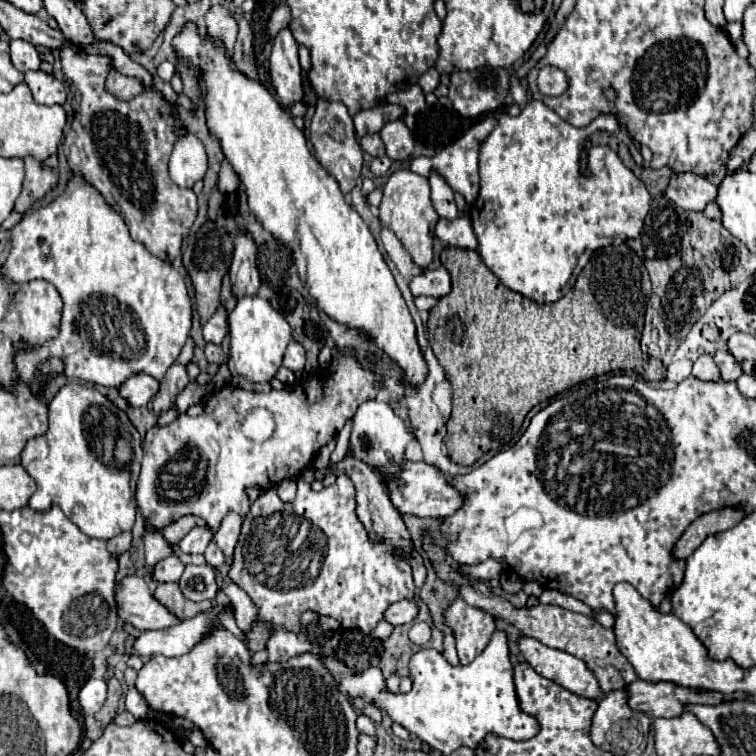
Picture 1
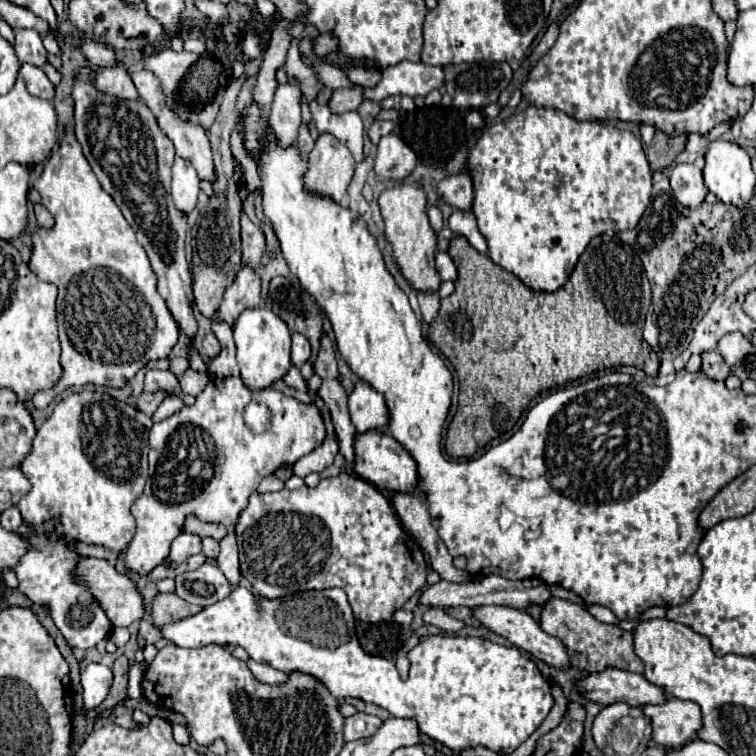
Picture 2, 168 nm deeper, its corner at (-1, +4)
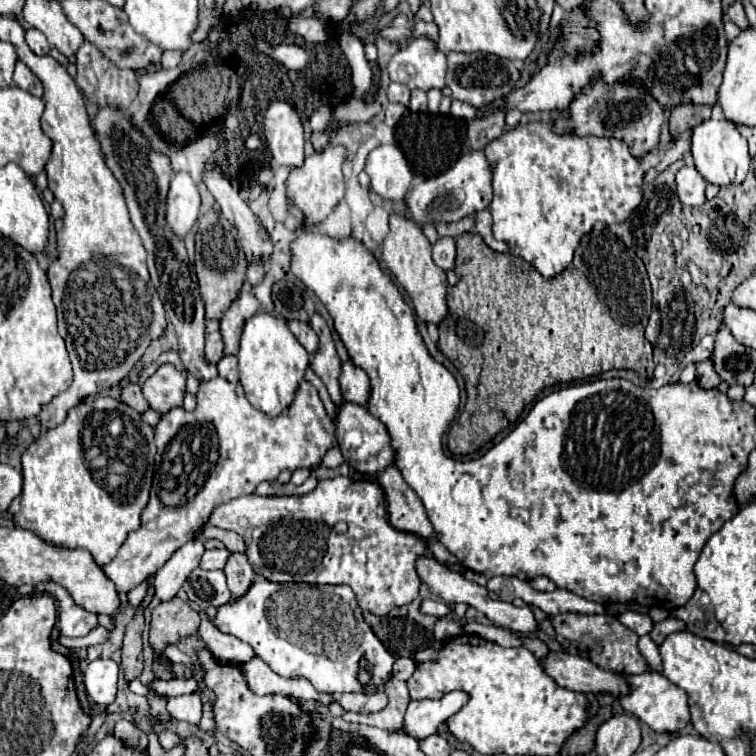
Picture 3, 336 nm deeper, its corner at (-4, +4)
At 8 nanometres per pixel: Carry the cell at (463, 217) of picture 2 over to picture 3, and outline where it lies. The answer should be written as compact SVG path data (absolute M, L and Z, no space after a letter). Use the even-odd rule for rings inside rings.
M488 209L478 211L476 213L476 233L486 241L486 245L498 253L506 253L508 251L508 243L494 239L492 235L492 215Z

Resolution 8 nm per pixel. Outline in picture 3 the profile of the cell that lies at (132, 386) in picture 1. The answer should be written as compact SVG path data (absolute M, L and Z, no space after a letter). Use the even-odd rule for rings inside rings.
M160 365L142 387L150 409L166 415L172 407L182 407L186 393L186 375L174 365Z

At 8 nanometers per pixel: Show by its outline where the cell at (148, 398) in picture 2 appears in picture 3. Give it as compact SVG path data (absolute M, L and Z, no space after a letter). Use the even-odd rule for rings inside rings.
M128 383L124 389L122 389L122 397L120 397L128 407L132 407L132 409L136 409L138 413L144 413L144 411L148 411L150 407L148 407L148 401L144 399L144 395L142 395L142 389L138 387L138 385L134 385L134 383Z

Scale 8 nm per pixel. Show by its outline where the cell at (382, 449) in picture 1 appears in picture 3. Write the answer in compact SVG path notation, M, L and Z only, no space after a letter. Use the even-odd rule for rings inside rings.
M344 361L340 373L340 391L346 401L366 405L370 395L370 383L368 375L364 375L364 369L356 367L352 361Z

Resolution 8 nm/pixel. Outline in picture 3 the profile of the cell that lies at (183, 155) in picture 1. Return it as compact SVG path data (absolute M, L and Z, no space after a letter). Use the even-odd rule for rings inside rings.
M176 173L170 181L170 191L166 197L166 223L178 239L184 239L192 229L198 209L200 195L192 177L188 173Z

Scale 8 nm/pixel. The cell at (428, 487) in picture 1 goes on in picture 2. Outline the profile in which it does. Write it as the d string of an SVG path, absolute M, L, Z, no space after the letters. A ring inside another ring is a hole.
M369 431L357 435L355 439L355 473L373 483L377 489L387 489L391 493L419 493L419 473L415 459L397 443L391 435L383 431Z

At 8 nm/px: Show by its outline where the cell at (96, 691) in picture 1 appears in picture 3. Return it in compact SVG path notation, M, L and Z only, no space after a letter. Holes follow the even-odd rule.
M94 659L84 667L84 685L88 697L98 707L108 707L118 691L118 665L112 659Z

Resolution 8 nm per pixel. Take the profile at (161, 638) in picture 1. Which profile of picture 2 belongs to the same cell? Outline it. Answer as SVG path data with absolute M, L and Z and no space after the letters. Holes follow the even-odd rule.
M237 585L225 599L205 607L197 615L167 623L161 627L163 639L175 643L177 647L205 647L205 645L241 645L251 659L269 663L279 671L303 671L317 677L327 689L337 697L359 697L367 703L375 703L387 709L393 717L417 719L417 727L423 735L447 745L453 751L469 749L475 745L483 745L497 753L515 751L527 737L543 723L553 707L553 697L547 679L541 675L537 665L527 659L515 647L495 645L487 639L479 637L449 637L449 635L433 635L423 639L417 647L407 653L411 661L409 679L401 681L397 675L390 677L390 661L377 655L367 655L355 635L355 619L351 607L347 603L347 595L343 589L323 589L323 591L305 591L293 593L283 599L263 599L255 597L253 591Z

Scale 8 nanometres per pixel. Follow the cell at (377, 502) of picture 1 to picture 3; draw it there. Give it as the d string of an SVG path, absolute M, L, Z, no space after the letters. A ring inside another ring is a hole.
M320 313L312 315L310 327L318 333L318 351L314 353L314 357L310 361L310 367L324 381L324 385L328 387L328 393L330 393L332 401L336 405L340 405L342 403L340 385L338 385L338 377L340 377L340 357L336 353L332 333L330 333L330 329L328 329L328 325L322 319Z

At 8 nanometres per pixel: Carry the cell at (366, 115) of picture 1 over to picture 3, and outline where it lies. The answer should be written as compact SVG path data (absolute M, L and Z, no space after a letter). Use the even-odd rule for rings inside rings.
M390 83L390 87L388 87L388 99L392 103L408 105L408 101L410 101L410 89L400 85L400 83Z

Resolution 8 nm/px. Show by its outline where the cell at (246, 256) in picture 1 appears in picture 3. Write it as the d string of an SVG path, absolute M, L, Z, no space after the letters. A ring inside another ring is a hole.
M244 289L240 297L230 305L230 309L224 313L220 319L220 333L224 339L224 353L226 355L236 355L240 347L240 335L244 323L258 313L258 299L252 295L250 289Z

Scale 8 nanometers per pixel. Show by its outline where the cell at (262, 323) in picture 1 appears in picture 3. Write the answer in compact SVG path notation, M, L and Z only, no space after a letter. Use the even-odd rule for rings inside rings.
M256 313L244 325L238 351L238 371L246 399L256 409L264 411L270 417L276 417L286 407L290 407L296 389L304 379L306 367L308 367L308 353L296 341L284 319L268 313Z

